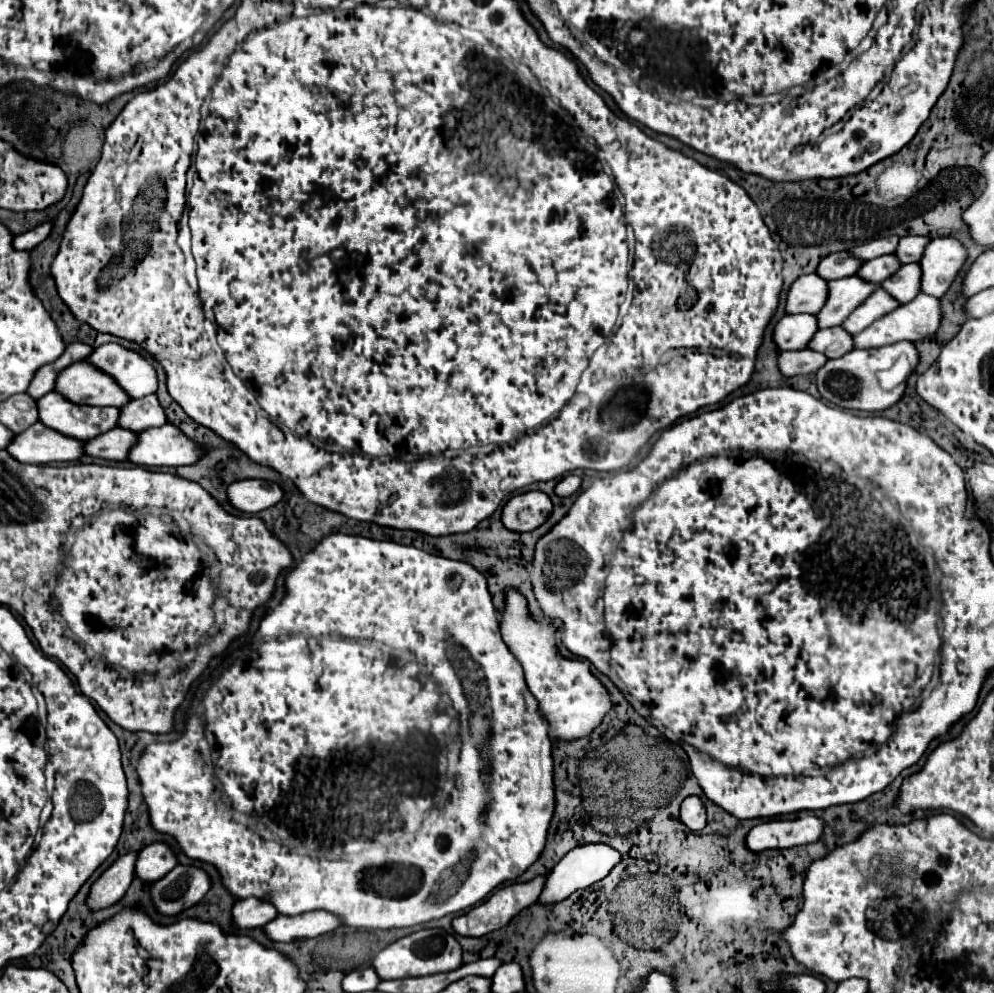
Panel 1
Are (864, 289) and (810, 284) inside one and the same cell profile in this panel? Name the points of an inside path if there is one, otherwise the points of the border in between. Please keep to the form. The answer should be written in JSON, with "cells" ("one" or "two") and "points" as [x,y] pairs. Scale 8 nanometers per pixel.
{"cells":"two","points":[[816,316],[817,313],[821,311],[822,304],[825,304],[826,288],[828,287],[828,282]]}

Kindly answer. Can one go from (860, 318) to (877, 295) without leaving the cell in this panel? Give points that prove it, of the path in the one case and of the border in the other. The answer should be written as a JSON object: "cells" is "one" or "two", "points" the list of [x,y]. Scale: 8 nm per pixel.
{"cells":"one","points":[[871,307]]}

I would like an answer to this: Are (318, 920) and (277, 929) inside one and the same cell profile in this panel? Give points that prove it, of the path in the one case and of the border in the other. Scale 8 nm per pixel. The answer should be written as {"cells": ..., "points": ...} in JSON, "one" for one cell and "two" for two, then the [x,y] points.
{"cells":"one","points":[[292,929]]}

